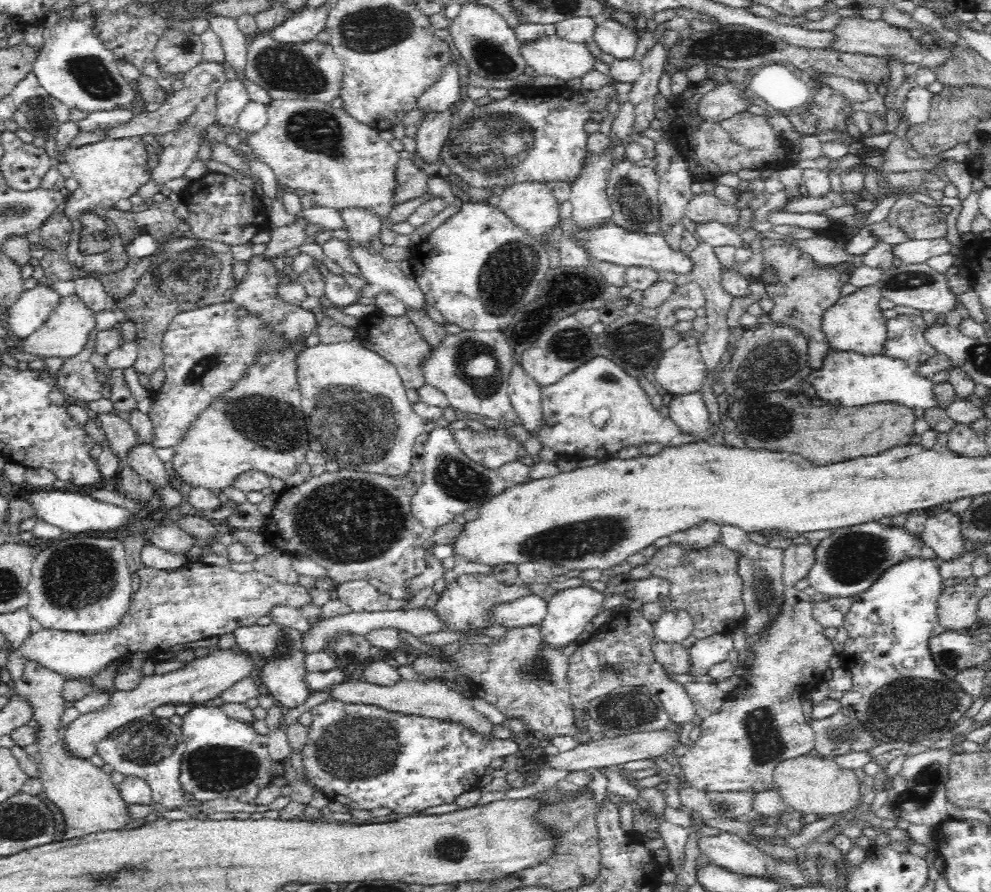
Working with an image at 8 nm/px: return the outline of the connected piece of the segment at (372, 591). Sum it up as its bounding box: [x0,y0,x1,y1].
[338,581,390,613]

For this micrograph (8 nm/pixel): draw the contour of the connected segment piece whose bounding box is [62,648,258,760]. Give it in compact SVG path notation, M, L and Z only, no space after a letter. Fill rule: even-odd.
M216 649L210 655L195 658L182 669L174 670L162 675L152 674L149 670L136 690L124 692L112 690L110 702L100 710L90 711L78 716L64 728L63 748L71 758L89 760L94 756L97 746L113 730L127 722L139 719L153 712L157 706L163 704L200 704L200 702L218 698L221 692L236 684L239 680L253 676L258 668L257 660L247 654L233 649Z

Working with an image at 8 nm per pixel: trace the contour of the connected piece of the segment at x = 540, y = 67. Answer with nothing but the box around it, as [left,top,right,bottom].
[519,34,596,82]

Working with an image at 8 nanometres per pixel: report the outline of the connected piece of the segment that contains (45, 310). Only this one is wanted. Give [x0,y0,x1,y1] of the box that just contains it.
[9,285,62,340]

